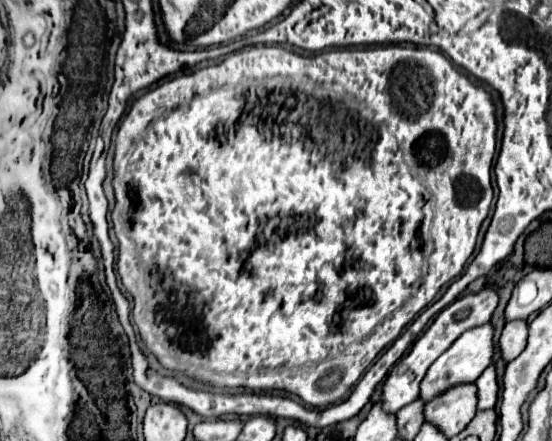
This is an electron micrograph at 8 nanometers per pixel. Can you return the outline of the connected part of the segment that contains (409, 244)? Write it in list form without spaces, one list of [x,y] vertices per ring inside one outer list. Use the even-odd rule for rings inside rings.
[[[260,33],[231,42],[244,45],[236,53],[206,59],[181,71],[181,75],[178,72],[172,74],[173,78],[164,77],[142,97],[130,101],[118,121],[112,179],[116,195],[112,223],[120,241],[118,275],[134,297],[132,319],[140,339],[164,369],[218,389],[246,387],[294,393],[308,407],[320,409],[340,401],[358,383],[374,357],[400,335],[444,283],[462,271],[472,255],[480,225],[492,203],[490,167],[498,131],[496,105],[490,91],[474,85],[436,47],[398,43],[362,49],[344,47],[306,56],[306,49],[286,43],[254,43],[256,37]],[[324,111],[336,111],[336,119],[324,119]]]

